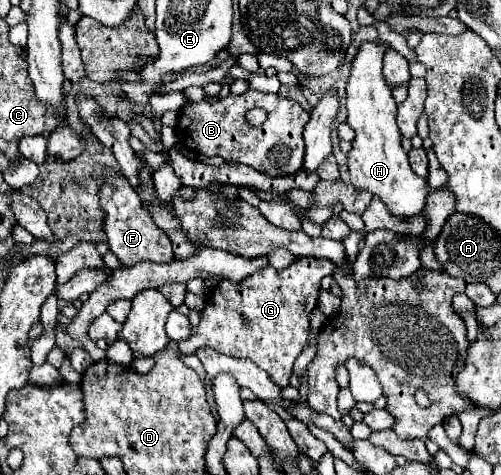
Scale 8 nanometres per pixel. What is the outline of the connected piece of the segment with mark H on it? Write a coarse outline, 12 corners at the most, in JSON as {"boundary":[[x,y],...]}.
{"boundary":[[385,46],[359,48],[347,82],[351,184],[393,216],[427,182],[401,146]]}

